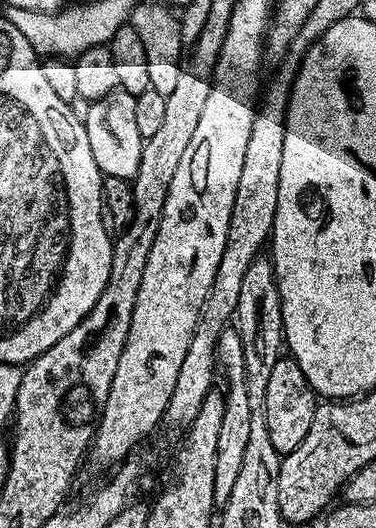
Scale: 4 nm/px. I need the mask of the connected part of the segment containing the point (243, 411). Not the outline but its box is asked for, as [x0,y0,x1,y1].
[213,328,250,504]

